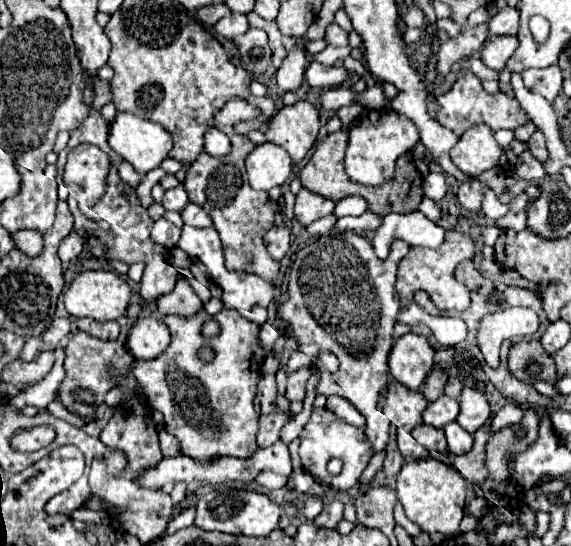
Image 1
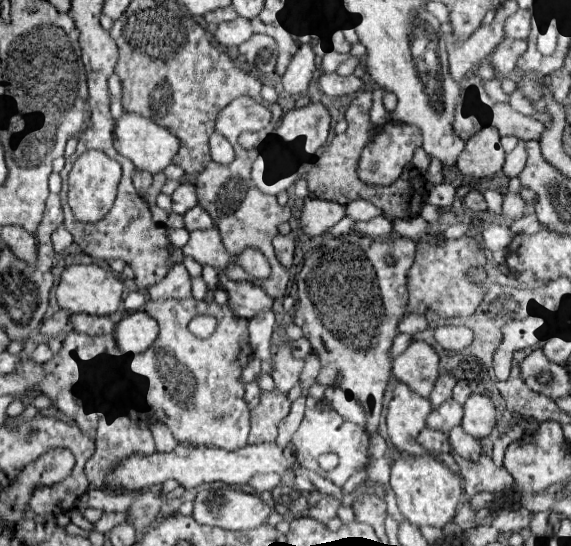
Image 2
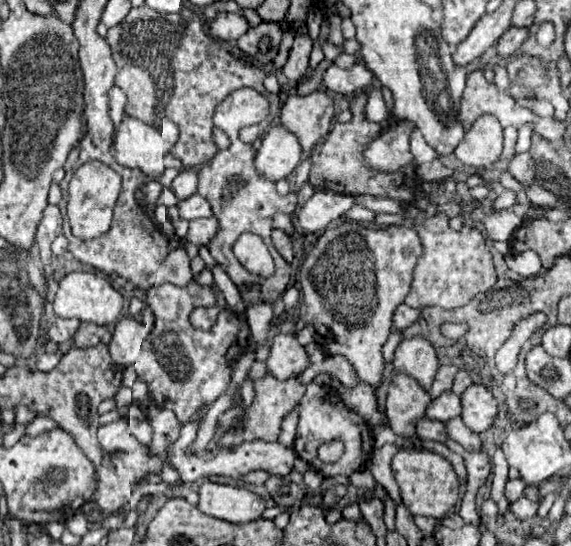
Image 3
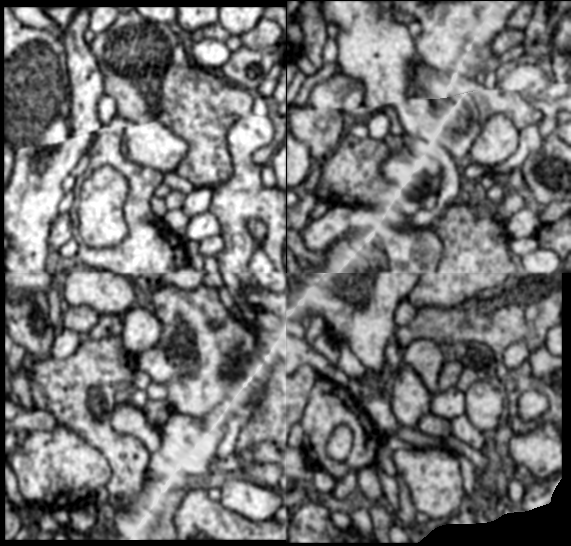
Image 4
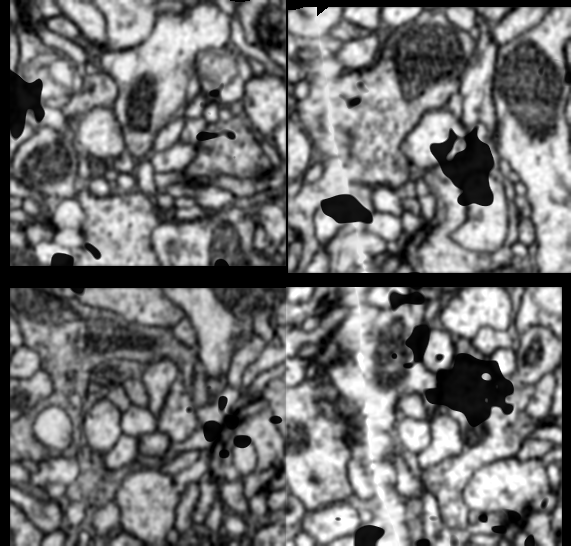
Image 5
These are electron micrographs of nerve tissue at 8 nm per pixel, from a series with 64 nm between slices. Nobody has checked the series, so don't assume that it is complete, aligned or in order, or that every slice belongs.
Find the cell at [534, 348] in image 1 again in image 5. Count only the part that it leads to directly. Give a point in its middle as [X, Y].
[19, 395]

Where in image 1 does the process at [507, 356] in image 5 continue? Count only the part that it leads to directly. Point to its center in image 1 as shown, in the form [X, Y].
[24, 375]

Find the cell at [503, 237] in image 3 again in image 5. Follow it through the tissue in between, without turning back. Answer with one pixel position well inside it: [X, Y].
[69, 215]

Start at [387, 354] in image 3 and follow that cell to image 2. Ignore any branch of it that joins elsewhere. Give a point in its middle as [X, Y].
[402, 341]

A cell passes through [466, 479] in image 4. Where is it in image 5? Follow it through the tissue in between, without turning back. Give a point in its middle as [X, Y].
[104, 521]

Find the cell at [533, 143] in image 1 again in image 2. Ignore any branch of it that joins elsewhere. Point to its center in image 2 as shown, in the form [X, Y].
[551, 144]

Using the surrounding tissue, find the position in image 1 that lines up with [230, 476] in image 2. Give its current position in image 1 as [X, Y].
[237, 481]

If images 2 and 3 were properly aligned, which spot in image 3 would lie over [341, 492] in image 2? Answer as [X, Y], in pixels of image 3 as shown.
[341, 483]

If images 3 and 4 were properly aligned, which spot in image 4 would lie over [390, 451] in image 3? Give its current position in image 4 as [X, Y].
[396, 448]

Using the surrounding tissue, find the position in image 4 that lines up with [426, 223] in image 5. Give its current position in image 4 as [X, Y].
[160, 221]

